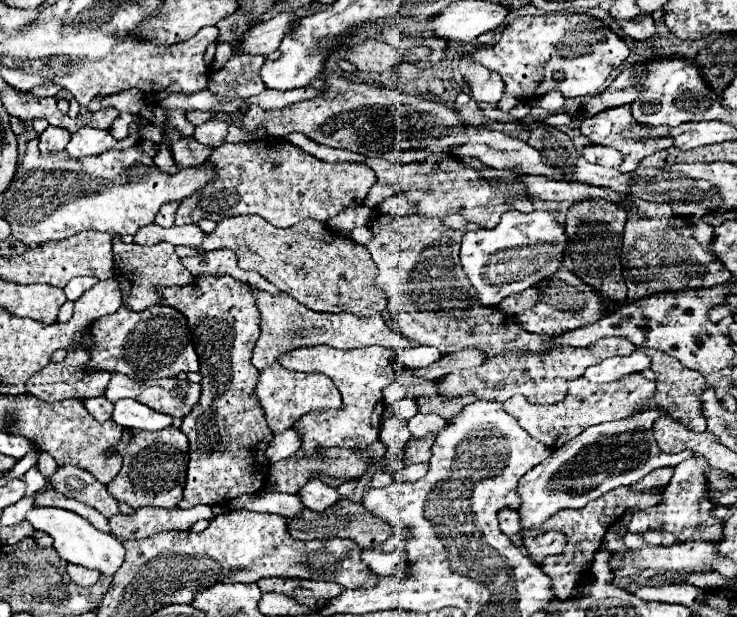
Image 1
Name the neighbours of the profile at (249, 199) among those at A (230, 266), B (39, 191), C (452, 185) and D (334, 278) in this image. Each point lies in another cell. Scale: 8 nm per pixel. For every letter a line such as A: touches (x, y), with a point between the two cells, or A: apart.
A: apart
B: touches (207, 184)
C: touches (371, 169)
D: touches (271, 223)

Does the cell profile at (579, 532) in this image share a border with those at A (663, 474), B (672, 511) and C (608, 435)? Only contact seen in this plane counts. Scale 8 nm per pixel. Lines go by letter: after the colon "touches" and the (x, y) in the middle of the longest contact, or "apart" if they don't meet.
A: touches (647, 489)
B: touches (654, 505)
C: touches (585, 504)

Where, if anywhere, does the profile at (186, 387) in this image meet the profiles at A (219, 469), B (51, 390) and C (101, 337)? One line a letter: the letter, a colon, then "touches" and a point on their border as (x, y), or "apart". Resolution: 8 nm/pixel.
A: touches (197, 402)
B: touches (107, 384)
C: touches (141, 380)

